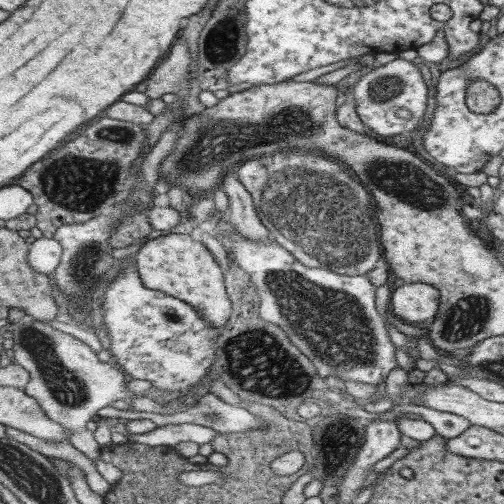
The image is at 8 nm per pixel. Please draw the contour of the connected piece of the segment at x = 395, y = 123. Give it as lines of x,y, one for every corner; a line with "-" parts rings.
398,57
384,65
378,65
364,75
354,86
352,96
360,121
375,134
402,135
412,132
422,122
428,103
428,85
415,65

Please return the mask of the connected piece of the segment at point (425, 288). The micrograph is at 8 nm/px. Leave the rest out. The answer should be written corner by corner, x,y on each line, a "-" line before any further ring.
422,282
406,284
390,294
389,310
403,322
426,326
438,314
438,296
434,286

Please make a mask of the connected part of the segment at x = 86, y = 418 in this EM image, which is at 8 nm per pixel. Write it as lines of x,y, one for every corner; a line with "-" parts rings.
27,318
19,323
17,331
15,363
20,363
30,371
31,381
27,393
39,400
50,417
73,432
71,441
74,446
94,461
96,469
108,483
116,485
123,472
101,458
104,448
98,444
94,432
88,430
88,424
98,419
102,408
119,403
130,404
135,398
144,396
129,389
129,382
134,378
114,360
104,364
90,344
54,328
46,321

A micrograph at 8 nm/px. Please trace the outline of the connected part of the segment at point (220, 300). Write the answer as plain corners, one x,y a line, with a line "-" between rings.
170,233
144,243
136,258
146,286
192,303
215,327
228,324
234,306
226,288
225,270
206,243
197,241
190,233

